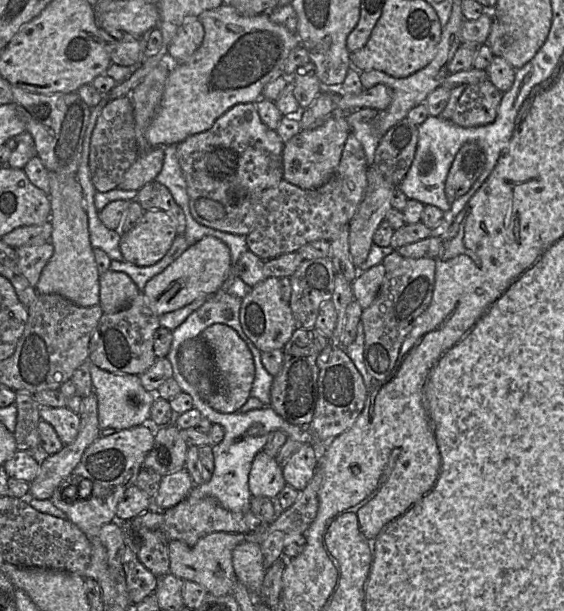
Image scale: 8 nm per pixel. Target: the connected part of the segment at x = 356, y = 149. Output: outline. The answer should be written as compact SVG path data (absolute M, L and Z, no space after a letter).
M351 132L337 170L321 187L303 190L282 179L276 186L263 190L256 199L253 230L246 236L248 250L265 261L298 252L302 246L316 240L332 241L349 225L364 197L367 169L364 149Z

